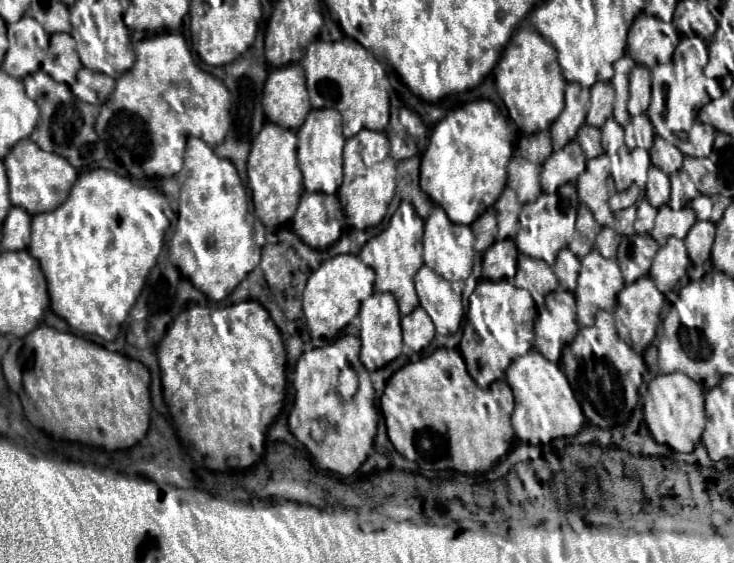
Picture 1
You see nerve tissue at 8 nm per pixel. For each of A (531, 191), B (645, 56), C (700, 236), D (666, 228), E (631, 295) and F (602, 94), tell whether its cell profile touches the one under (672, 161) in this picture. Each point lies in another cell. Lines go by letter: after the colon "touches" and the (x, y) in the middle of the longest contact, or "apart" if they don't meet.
A: apart
B: apart
C: apart
D: apart
E: apart
F: apart

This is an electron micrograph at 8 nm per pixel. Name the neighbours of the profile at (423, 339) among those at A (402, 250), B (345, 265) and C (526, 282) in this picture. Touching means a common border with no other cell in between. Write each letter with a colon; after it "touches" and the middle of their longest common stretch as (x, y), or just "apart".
A: touches (411, 311)
B: apart
C: apart

